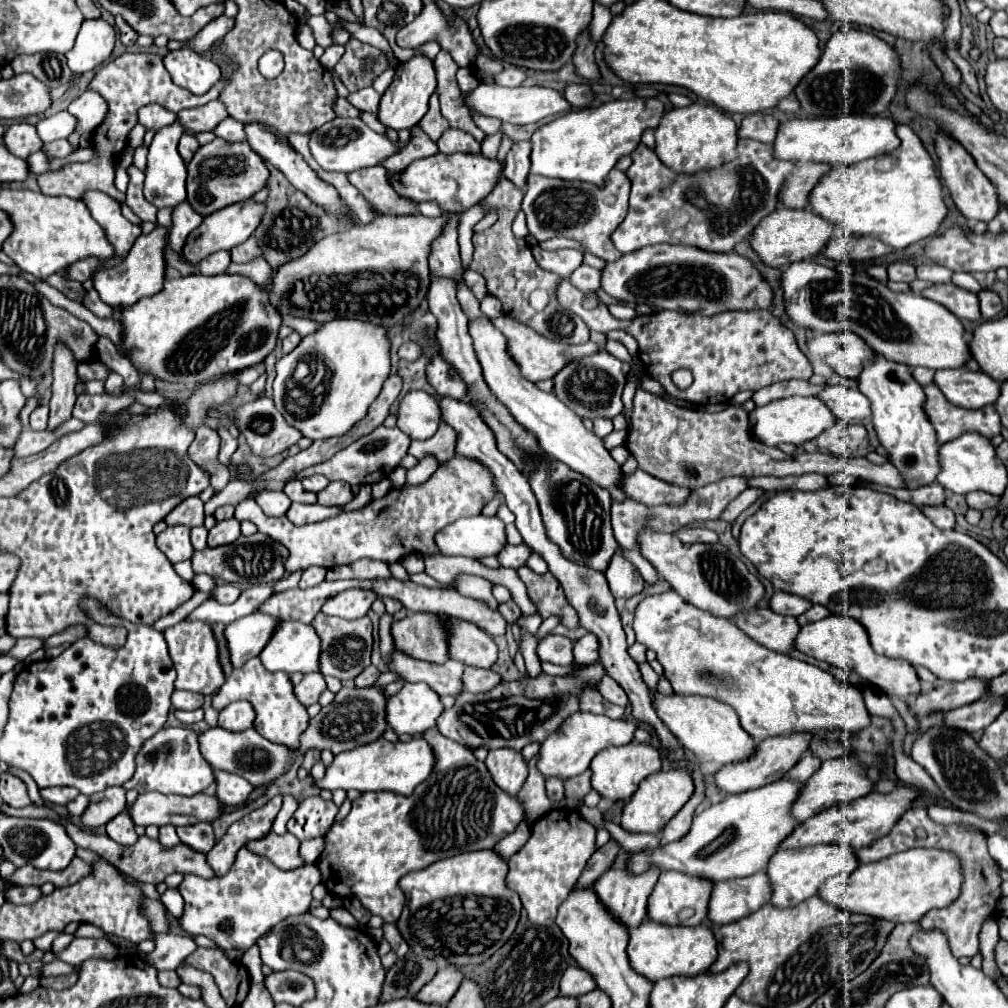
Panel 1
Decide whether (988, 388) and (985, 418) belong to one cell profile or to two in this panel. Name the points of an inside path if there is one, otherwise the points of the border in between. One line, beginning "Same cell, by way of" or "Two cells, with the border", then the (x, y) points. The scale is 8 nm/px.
Two cells, with the border (933, 382), (944, 393), (946, 399), (958, 407), (981, 409), (986, 405), (995, 404)

